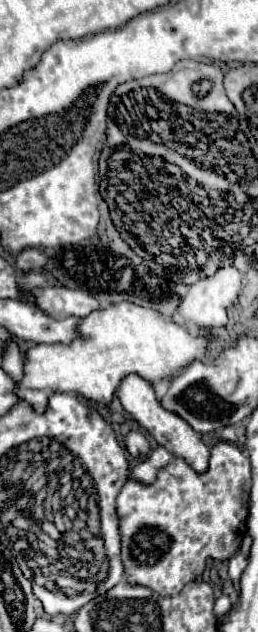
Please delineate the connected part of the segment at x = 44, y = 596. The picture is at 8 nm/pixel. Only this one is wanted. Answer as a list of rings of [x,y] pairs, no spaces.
[[[35,582],[33,592],[43,602],[45,612],[51,616],[75,614],[81,606],[91,602],[91,594],[55,594],[55,590],[43,590],[39,582]]]

